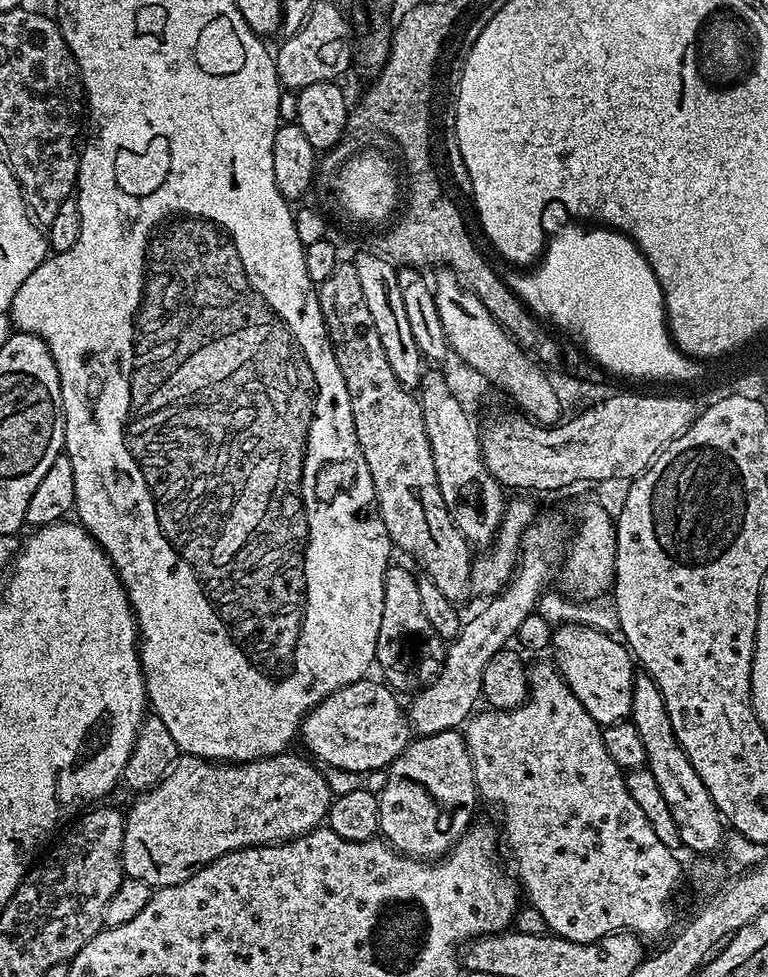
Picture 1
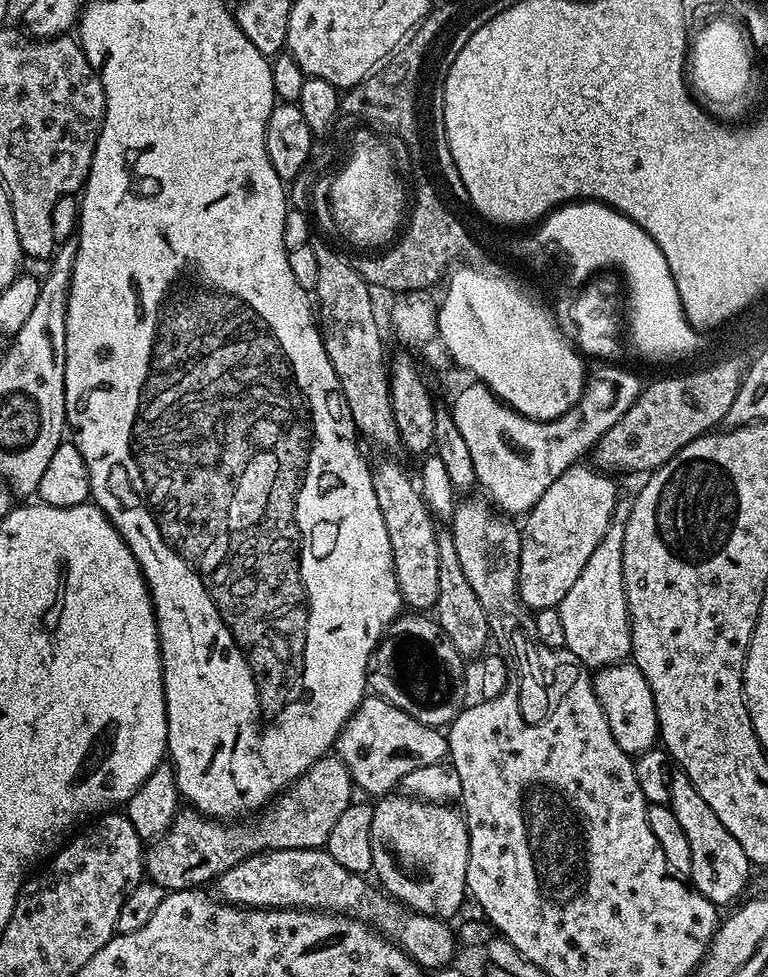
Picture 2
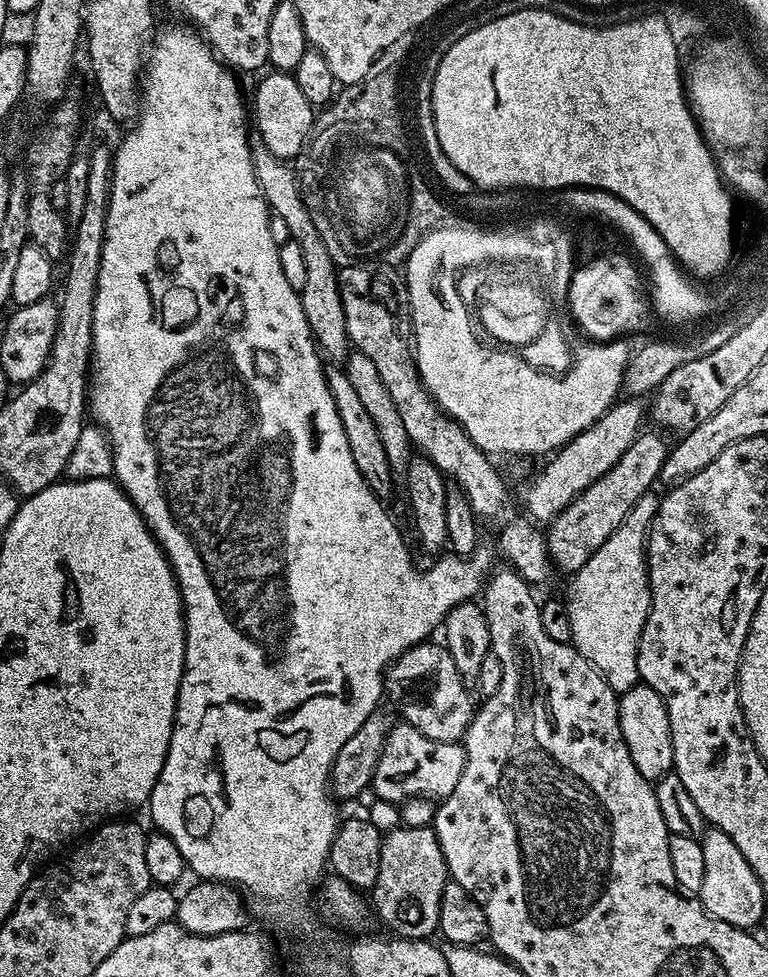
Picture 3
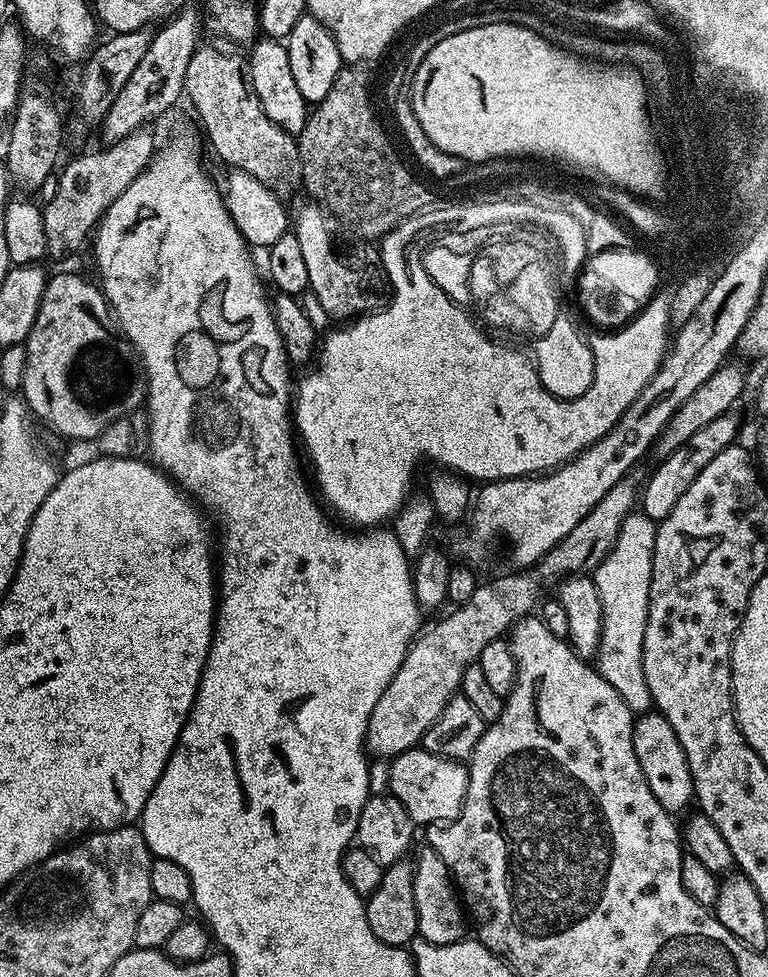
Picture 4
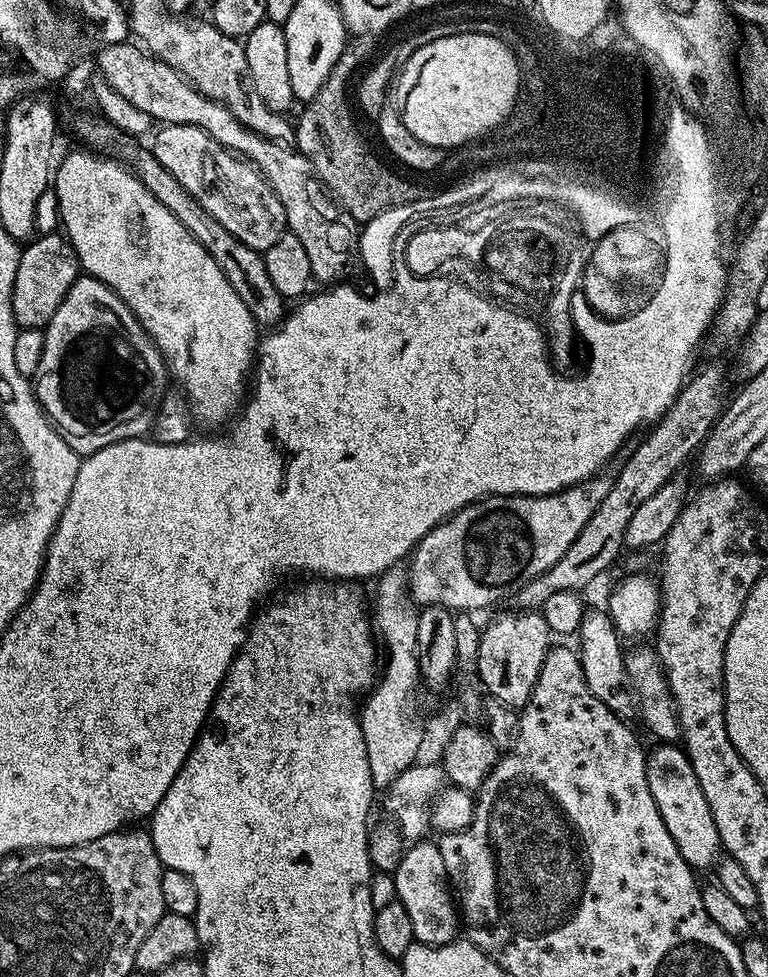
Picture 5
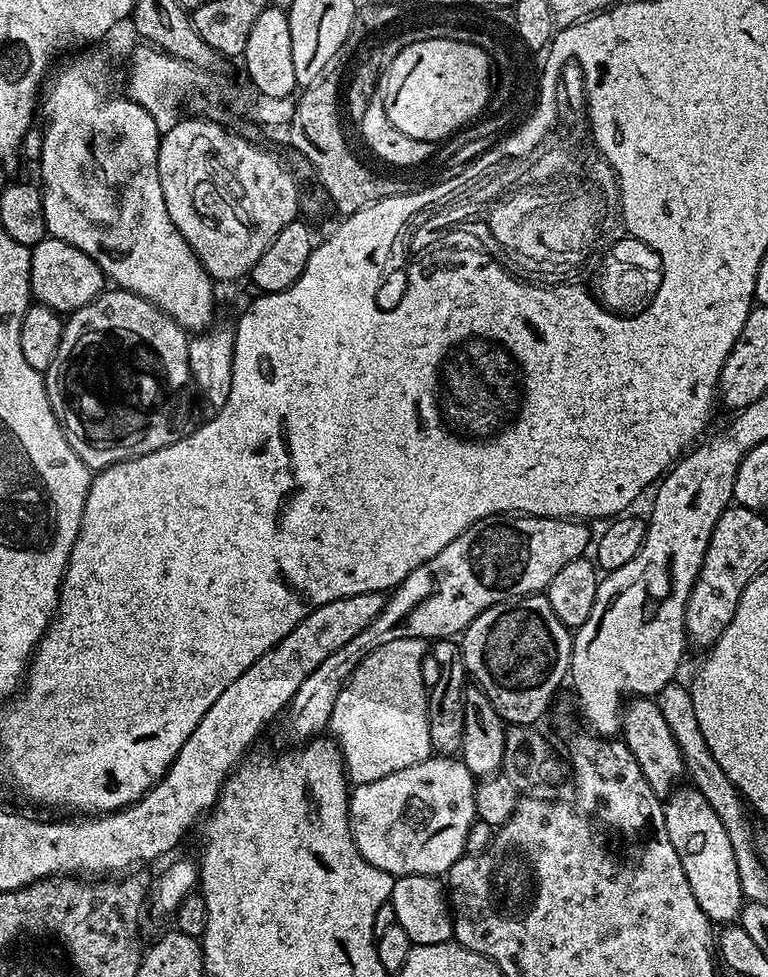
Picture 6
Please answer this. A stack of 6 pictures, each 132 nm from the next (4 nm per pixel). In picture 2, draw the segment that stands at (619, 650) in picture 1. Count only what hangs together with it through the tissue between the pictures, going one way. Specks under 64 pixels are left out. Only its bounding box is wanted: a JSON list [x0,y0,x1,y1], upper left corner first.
[592,662,660,758]

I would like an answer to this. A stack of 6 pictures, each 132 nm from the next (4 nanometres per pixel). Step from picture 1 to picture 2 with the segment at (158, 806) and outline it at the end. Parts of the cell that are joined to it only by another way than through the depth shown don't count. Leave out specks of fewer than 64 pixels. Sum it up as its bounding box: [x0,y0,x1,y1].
[144,754,352,890]

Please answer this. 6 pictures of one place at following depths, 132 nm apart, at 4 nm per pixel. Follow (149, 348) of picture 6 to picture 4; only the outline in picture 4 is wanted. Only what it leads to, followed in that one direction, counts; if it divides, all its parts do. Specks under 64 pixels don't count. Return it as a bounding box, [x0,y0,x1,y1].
[22,272,146,441]

